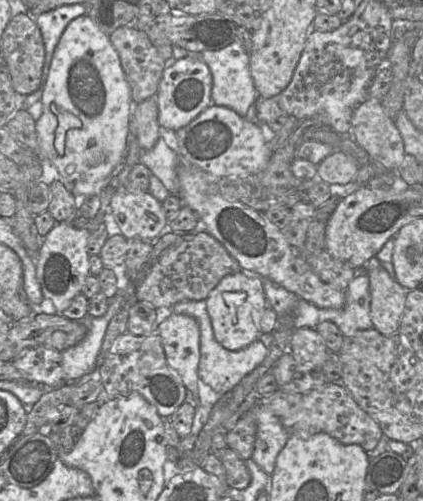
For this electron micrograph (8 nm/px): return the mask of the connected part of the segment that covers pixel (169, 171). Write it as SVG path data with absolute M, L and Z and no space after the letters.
M162 137L152 149L142 152L140 162L160 179L170 194L178 194L179 157Z

